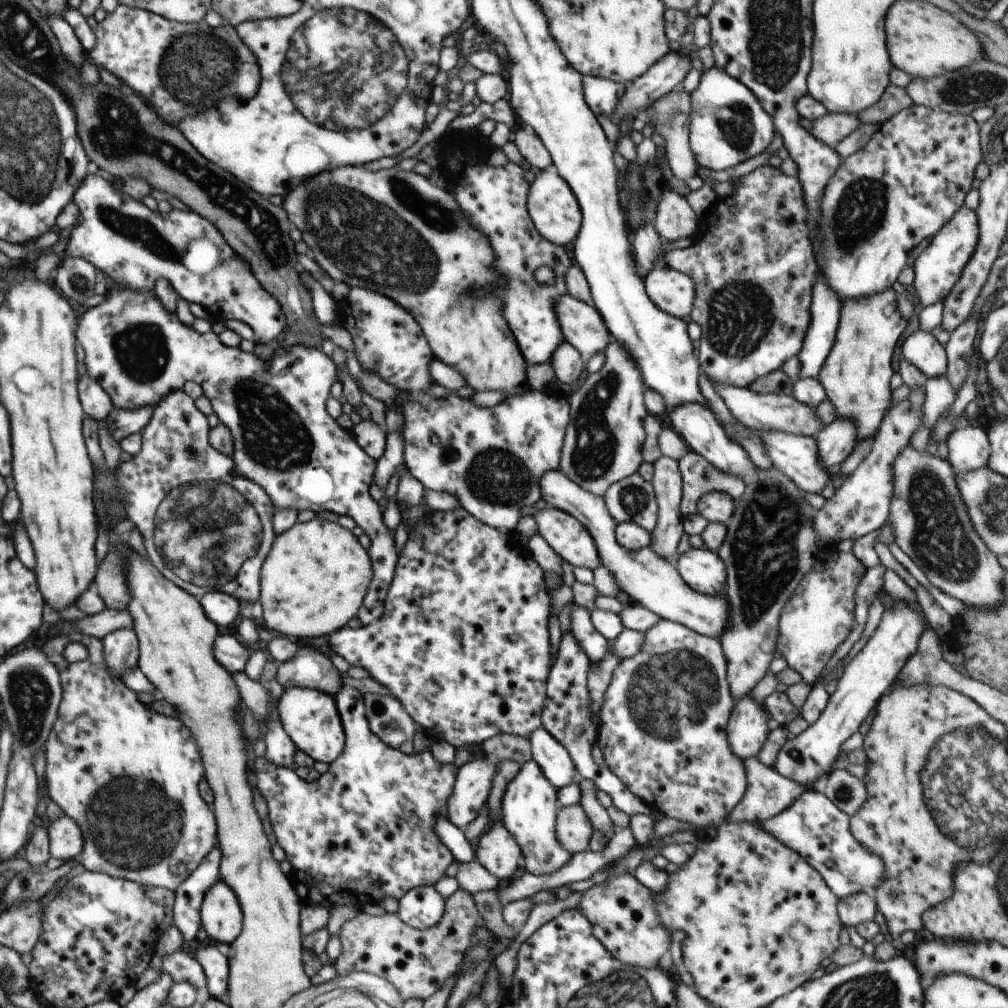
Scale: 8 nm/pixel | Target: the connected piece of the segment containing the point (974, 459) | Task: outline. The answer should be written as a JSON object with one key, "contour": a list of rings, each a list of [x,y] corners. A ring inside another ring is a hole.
{"contour":[[[963,424],[954,428],[946,441],[947,460],[955,472],[972,472],[982,466],[988,467],[990,442],[982,428]]]}

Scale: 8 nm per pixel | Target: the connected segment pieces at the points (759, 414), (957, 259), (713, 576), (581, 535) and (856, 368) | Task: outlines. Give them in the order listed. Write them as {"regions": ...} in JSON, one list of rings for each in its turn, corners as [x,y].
{"regions":[[[[710,379],[710,382],[738,423],[741,423],[744,427],[752,428],[752,430],[764,430],[764,432],[782,430],[782,432],[814,438],[824,428],[820,418],[814,412],[815,409],[806,406],[806,404],[800,404],[792,395],[761,394],[748,388],[738,388],[738,386],[732,386],[732,384],[726,384],[726,382],[718,382],[718,380],[714,382]]],[[[965,205],[958,213],[932,238],[928,248],[924,249],[914,260],[912,266],[915,273],[913,283],[916,298],[923,307],[944,301],[958,283],[962,270],[972,258],[978,244],[978,218],[974,210]]],[[[691,548],[679,555],[674,566],[684,583],[696,592],[712,596],[720,592],[726,594],[726,566],[717,553]]],[[[556,508],[542,510],[530,516],[538,526],[539,536],[564,561],[592,572],[601,566],[592,536],[574,516]]],[[[894,288],[880,294],[848,300],[840,310],[840,321],[834,345],[826,358],[818,380],[827,400],[834,406],[836,416],[850,418],[856,428],[856,444],[876,436],[892,400],[891,379],[894,375],[894,352],[907,320],[898,312]]]]}

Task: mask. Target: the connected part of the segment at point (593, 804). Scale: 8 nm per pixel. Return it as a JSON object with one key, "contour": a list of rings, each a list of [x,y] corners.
{"contour":[[[580,778],[580,806],[584,808],[586,816],[592,822],[593,828],[602,832],[606,836],[606,840],[610,840],[616,832],[616,825],[612,822],[606,808],[604,808],[596,797],[596,786],[592,780]]]}

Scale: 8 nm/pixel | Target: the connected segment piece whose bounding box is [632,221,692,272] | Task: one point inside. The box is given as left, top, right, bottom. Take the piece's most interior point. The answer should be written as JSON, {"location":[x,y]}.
{"location":[648,247]}

